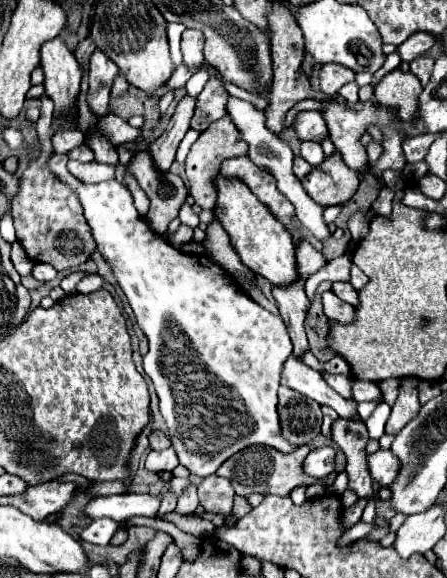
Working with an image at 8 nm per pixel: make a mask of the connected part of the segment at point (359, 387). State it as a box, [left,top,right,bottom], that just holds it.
[353,380,381,402]

